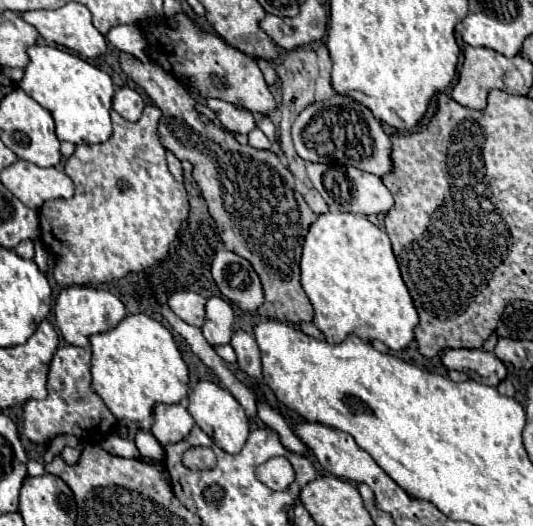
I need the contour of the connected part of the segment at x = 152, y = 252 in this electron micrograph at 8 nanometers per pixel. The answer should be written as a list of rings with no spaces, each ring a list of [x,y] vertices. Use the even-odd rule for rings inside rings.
[[[146,105],[138,121],[128,121],[116,111],[112,115],[114,131],[108,141],[98,145],[78,145],[76,151],[64,163],[66,175],[74,181],[76,193],[70,199],[46,201],[40,207],[42,241],[48,251],[54,251],[58,263],[54,267],[54,279],[62,287],[70,285],[100,285],[116,281],[130,271],[142,271],[164,261],[170,253],[182,223],[188,219],[190,203],[184,185],[176,183],[166,165],[166,151],[160,145],[156,125],[162,117],[156,105]]]

